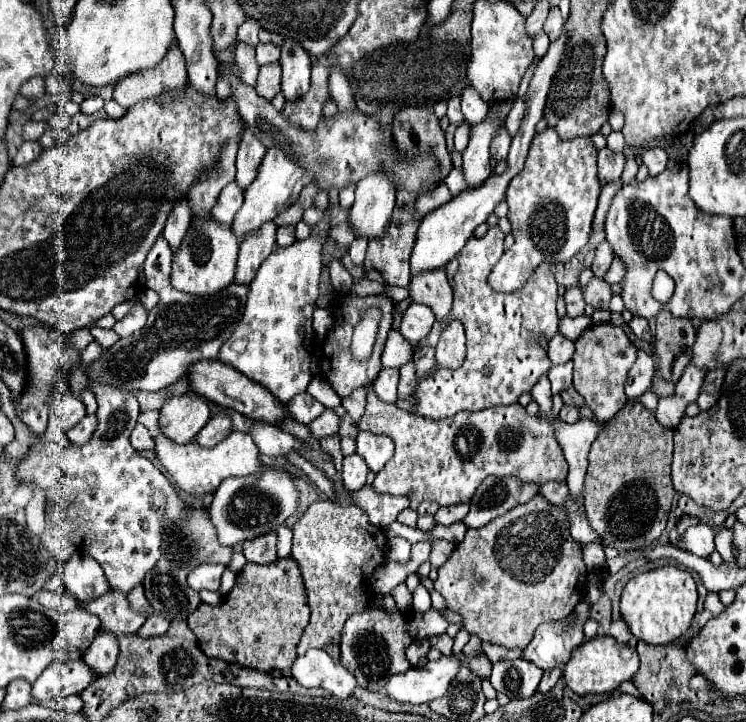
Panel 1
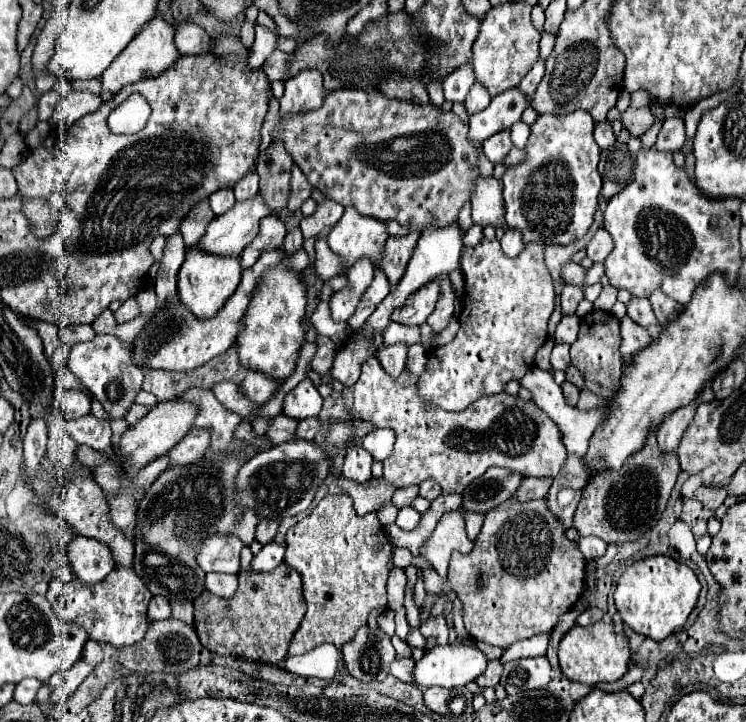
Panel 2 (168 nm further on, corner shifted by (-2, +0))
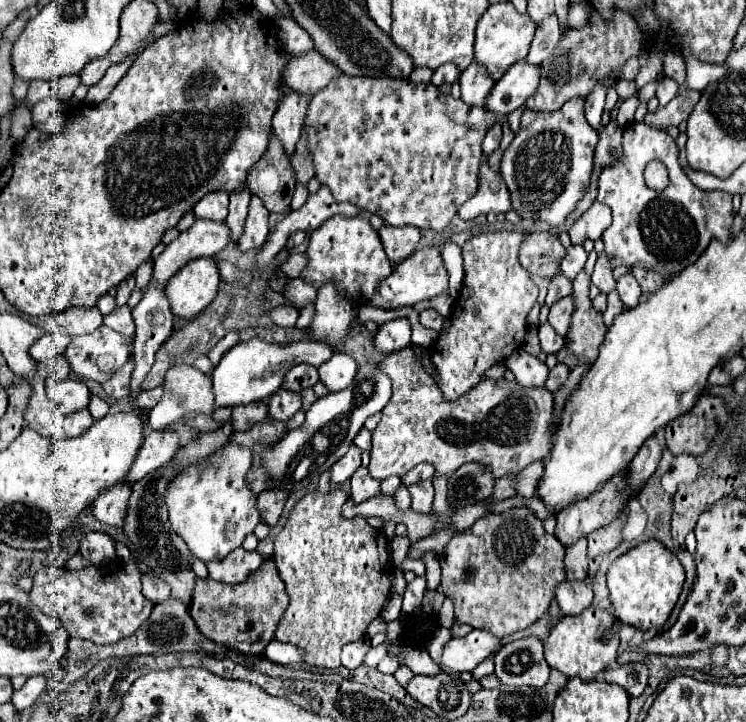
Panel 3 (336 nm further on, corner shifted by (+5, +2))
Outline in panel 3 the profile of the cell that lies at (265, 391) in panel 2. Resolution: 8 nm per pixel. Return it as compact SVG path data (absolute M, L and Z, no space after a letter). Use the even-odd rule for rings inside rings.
M253 337L249 341L239 341L223 355L219 365L213 369L211 383L213 383L213 391L215 391L215 407L233 407L233 405L243 405L243 403L263 401L281 387L285 373L293 365L308 363L319 367L322 363L327 362L334 352L333 347L318 341L295 341L289 345L267 343L257 337Z

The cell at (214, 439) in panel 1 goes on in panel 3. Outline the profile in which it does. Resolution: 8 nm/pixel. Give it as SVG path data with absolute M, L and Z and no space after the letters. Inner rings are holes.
M149 431L147 439L143 441L143 447L139 449L139 455L135 457L135 463L131 465L131 471L127 473L125 481L133 485L135 481L143 479L147 473L167 465L175 451L179 449L179 435L173 431Z

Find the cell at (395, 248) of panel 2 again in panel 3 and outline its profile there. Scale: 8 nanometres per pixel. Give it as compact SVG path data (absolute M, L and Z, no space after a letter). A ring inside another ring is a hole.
M383 225L379 229L379 237L383 241L383 247L393 263L401 263L405 257L409 257L417 243L419 243L419 229L417 227L391 227Z

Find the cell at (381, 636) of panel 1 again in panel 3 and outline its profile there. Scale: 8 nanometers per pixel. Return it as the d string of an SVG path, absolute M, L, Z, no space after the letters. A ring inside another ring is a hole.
M369 639L347 643L341 651L341 665L347 669L357 669L363 663L363 657L367 651L369 651Z

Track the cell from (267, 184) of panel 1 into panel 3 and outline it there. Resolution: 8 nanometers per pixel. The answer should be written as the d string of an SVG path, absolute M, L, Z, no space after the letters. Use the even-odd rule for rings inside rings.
M197 219L195 225L173 239L165 251L153 259L153 281L165 287L167 281L189 261L197 257L215 257L229 245L229 229L225 223Z

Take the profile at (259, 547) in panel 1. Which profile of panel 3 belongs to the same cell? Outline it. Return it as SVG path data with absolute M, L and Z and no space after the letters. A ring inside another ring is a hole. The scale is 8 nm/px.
M265 489L259 497L257 497L257 509L261 511L261 521L275 527L281 511L285 507L287 501L287 491L275 491L275 489Z

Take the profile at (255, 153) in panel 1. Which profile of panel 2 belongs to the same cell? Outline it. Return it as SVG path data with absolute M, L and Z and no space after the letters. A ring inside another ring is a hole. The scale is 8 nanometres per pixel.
M250 171L248 177L242 177L242 181L234 185L234 193L236 193L236 201L246 201L254 197L258 193L258 173Z

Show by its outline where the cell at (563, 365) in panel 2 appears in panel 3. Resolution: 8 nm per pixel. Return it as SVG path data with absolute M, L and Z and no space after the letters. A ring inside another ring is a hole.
M539 323L539 341L545 353L557 353L565 345L565 339L559 333L555 333L555 329L549 327L549 323Z

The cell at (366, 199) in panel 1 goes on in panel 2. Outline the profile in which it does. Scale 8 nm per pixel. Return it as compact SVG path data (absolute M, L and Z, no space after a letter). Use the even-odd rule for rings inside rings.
M346 209L340 221L328 233L330 249L342 257L346 267L360 257L368 257L372 263L376 263L382 257L386 239L386 223L374 221L374 217L362 217L356 209Z

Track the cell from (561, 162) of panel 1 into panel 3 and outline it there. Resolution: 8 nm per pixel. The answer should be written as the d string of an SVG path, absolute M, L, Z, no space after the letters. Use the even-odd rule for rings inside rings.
M575 97L553 113L523 111L521 129L501 159L501 175L511 191L513 209L521 219L543 219L551 227L561 227L585 195L599 133L587 123L583 105L585 101Z

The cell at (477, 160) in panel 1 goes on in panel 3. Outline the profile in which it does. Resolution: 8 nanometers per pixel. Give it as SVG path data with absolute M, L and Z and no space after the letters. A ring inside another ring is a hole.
M527 59L509 67L509 71L495 83L485 107L495 113L511 113L523 107L525 99L537 91L541 79L541 65L533 65Z

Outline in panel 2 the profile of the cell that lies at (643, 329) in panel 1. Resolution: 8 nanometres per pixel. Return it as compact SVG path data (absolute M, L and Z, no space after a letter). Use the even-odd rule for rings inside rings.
M632 297L632 301L626 305L626 309L628 309L628 317L630 317L634 323L646 327L646 329L648 329L648 327L654 327L654 325L658 323L656 317L654 317L654 313L652 313L652 305L650 305L648 299Z

